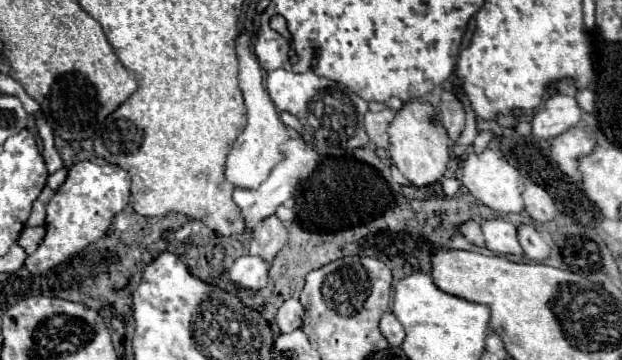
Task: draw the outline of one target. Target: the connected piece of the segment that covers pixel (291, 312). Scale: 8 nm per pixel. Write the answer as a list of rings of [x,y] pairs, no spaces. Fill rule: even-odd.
[[[289,299],[275,315],[275,329],[277,333],[293,333],[299,327],[303,327],[303,305],[299,299]]]

